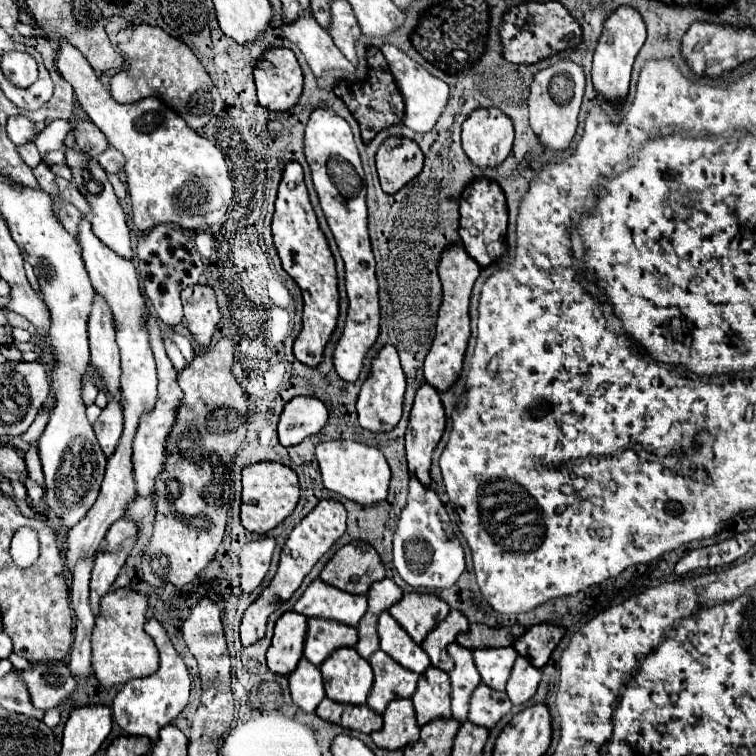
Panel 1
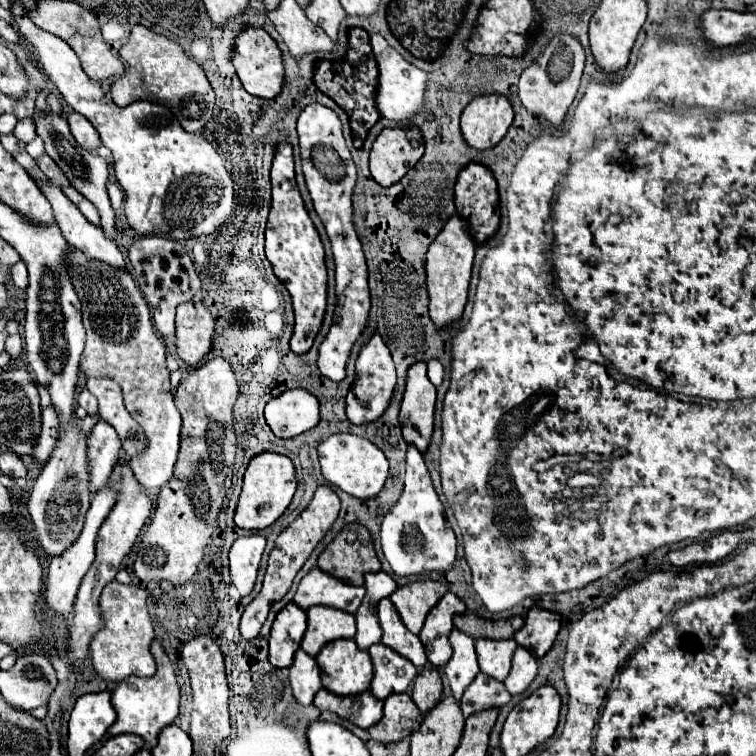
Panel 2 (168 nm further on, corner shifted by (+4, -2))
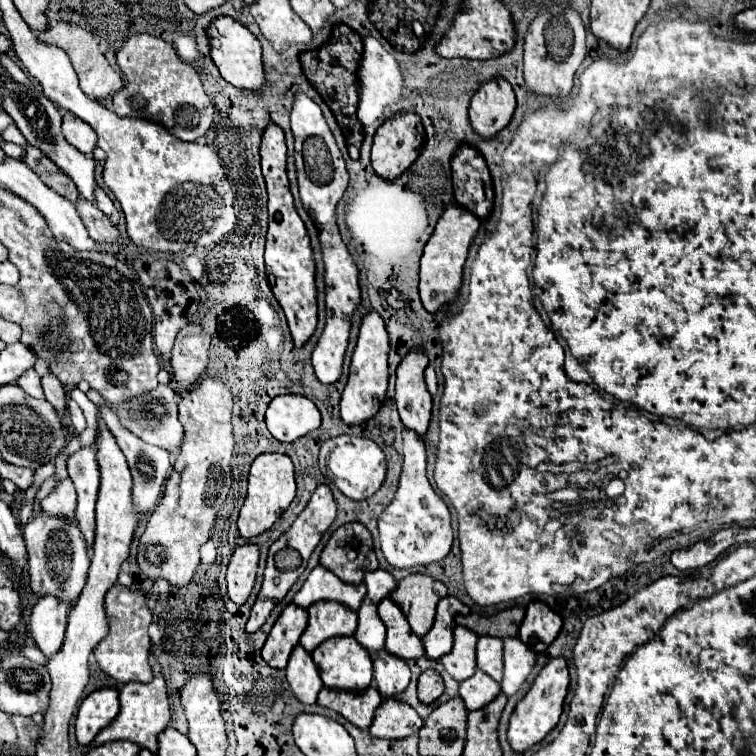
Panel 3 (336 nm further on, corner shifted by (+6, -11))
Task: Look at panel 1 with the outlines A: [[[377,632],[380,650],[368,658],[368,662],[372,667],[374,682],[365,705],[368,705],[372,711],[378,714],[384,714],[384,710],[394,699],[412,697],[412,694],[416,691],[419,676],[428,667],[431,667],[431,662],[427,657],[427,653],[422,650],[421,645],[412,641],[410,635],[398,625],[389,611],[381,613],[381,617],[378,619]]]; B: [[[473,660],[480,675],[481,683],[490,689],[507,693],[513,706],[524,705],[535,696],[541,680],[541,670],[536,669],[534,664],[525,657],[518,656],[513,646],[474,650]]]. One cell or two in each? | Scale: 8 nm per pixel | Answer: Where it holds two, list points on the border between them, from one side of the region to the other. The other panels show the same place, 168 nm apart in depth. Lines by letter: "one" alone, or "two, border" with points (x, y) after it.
A: two, border (380, 650), (383, 650), (405, 668), (419, 675)
B: two, border (518, 656), (513, 662), (504, 688), (505, 691)

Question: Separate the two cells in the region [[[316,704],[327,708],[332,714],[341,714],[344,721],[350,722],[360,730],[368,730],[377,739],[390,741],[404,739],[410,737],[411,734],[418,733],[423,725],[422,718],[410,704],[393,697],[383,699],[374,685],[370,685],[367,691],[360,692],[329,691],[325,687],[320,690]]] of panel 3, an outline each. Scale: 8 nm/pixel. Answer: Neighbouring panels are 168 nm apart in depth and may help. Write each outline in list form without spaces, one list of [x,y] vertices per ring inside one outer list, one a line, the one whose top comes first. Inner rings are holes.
[[[370,685],[367,691],[360,692],[329,691],[325,687],[320,690],[316,699],[318,706],[327,708],[332,714],[341,714],[344,721],[360,730],[370,728],[381,702],[383,698],[374,685]]]
[[[391,697],[383,699],[376,709],[368,732],[374,738],[393,741],[418,733],[422,725],[422,718],[410,704]]]

